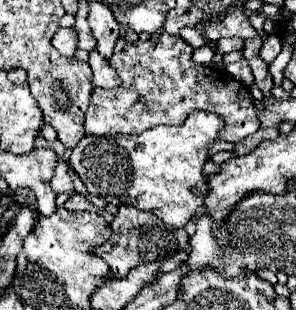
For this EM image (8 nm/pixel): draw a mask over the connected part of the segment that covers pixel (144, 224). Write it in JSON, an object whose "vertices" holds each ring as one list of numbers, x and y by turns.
{"vertices":[[120,206,118,214,112,220,111,239,104,246,94,248,92,254,102,256,108,262,110,272,118,278,124,278,134,266,156,262,158,258,162,258,162,254,172,256,178,252,188,252,188,244,190,234,186,228,170,228,150,212,142,212,132,206]]}

